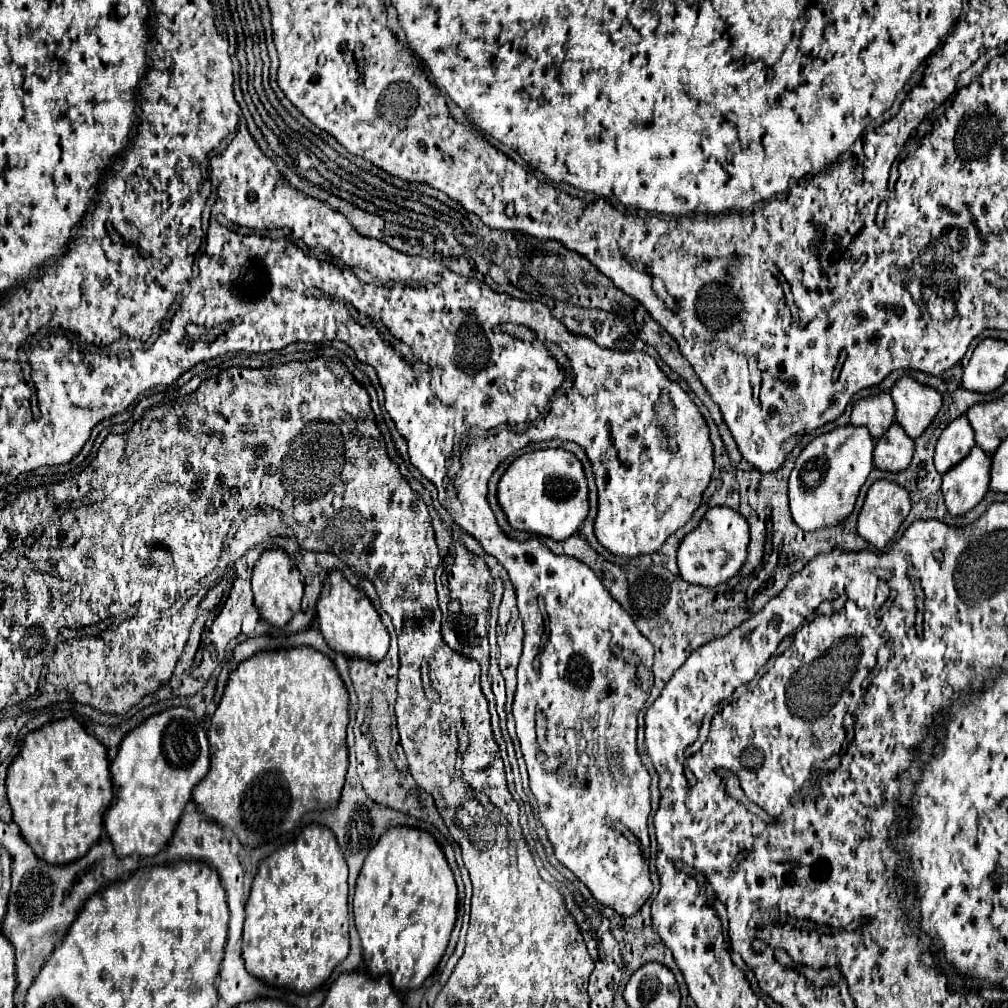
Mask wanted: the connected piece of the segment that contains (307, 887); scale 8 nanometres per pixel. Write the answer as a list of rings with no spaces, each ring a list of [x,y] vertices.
[[[308,824],[296,840],[280,846],[258,866],[250,898],[246,902],[242,958],[252,976],[272,986],[310,994],[330,978],[332,970],[342,960],[346,960],[348,946],[348,864],[344,862],[344,854],[340,854],[340,846],[336,846],[336,838],[332,838],[332,830]]]

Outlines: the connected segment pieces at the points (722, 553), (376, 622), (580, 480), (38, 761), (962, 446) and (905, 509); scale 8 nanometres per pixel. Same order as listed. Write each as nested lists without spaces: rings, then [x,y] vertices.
[[[712,508],[704,514],[702,522],[684,536],[678,548],[680,576],[688,584],[714,588],[740,572],[746,560],[748,542],[750,542],[748,522],[742,518],[742,514],[732,512],[730,508]]]
[[[338,570],[330,572],[324,582],[324,588],[318,600],[318,626],[328,646],[350,658],[358,656],[358,658],[368,658],[376,662],[376,660],[382,660],[390,648],[388,630],[382,624],[382,618],[372,606],[370,598],[358,588],[354,588]]]
[[[560,448],[530,452],[530,454],[520,456],[518,460],[514,460],[498,484],[498,502],[500,502],[502,510],[506,512],[506,518],[512,524],[512,528],[534,532],[534,534],[552,538],[556,542],[566,542],[572,534],[578,534],[590,512],[588,482],[584,476],[584,468],[574,454],[560,450]]]
[[[72,718],[50,722],[24,738],[22,750],[8,768],[6,788],[14,812],[14,822],[18,824],[24,840],[32,846],[38,858],[50,864],[76,862],[90,850],[90,846],[102,834],[100,824],[104,824],[104,812],[114,798],[106,748],[96,740],[94,734],[90,734]]]
[[[960,416],[944,428],[944,432],[936,442],[936,454],[934,454],[936,470],[940,474],[948,472],[970,454],[972,446],[974,446],[974,430],[968,418]]]
[[[876,480],[858,516],[858,534],[876,548],[884,548],[910,512],[910,496],[896,482]]]

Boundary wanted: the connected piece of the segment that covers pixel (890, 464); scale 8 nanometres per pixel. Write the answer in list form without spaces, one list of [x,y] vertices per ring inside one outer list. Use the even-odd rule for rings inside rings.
[[[894,422],[888,432],[876,442],[874,466],[888,472],[900,472],[908,468],[914,456],[914,440],[906,436],[902,426]]]

